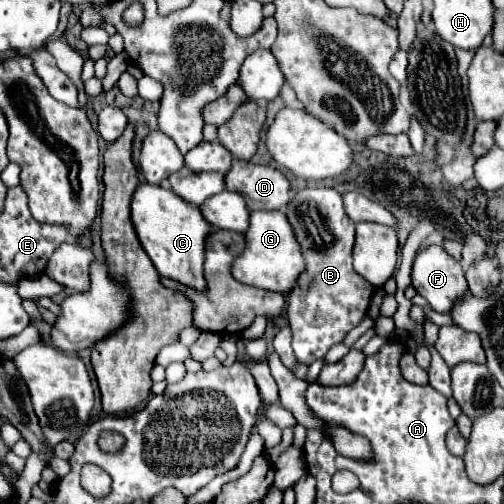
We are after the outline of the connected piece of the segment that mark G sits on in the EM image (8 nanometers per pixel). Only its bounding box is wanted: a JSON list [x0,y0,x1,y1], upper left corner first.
[232,211,302,293]

